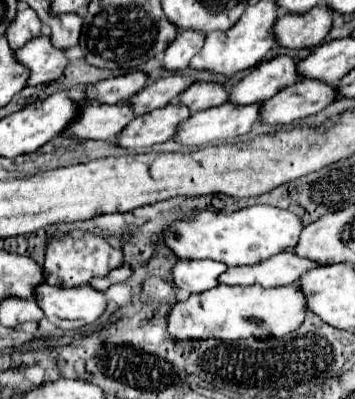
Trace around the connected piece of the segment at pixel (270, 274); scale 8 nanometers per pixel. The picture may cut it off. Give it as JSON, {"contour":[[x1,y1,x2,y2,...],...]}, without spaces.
{"contour":[[283,251,269,261,261,261,261,265,241,265,241,267,229,267,221,279,217,279,221,285,261,285,261,287,279,287,279,285,291,285,299,281,299,277,319,267,319,263,309,261,305,257,297,257,293,251]]}

